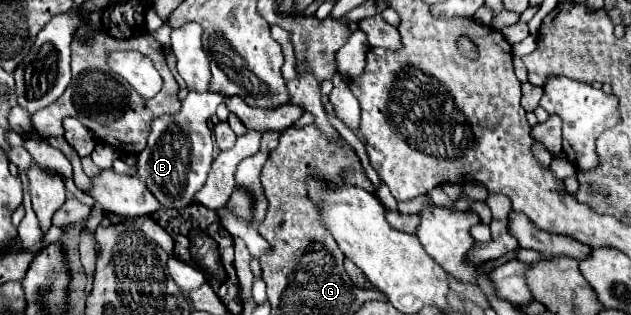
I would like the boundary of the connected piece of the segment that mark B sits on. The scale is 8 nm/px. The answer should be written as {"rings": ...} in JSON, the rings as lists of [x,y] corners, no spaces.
{"rings":[[[190,92],[176,116],[160,116],[152,122],[148,146],[138,154],[138,178],[164,208],[184,208],[204,186],[212,164],[212,132],[208,122],[226,96],[216,92]]]}

